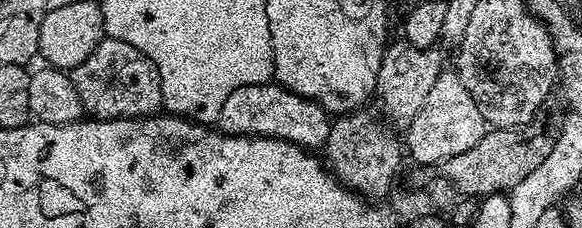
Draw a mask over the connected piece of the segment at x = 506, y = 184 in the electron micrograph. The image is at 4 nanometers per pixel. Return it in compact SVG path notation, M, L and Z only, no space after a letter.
M554 93L546 97L537 108L537 113L527 125L515 129L487 130L480 143L461 155L445 162L447 180L468 197L483 197L492 193L509 192L509 189L530 175L552 153L559 138L559 131L566 118L566 109L561 98Z

